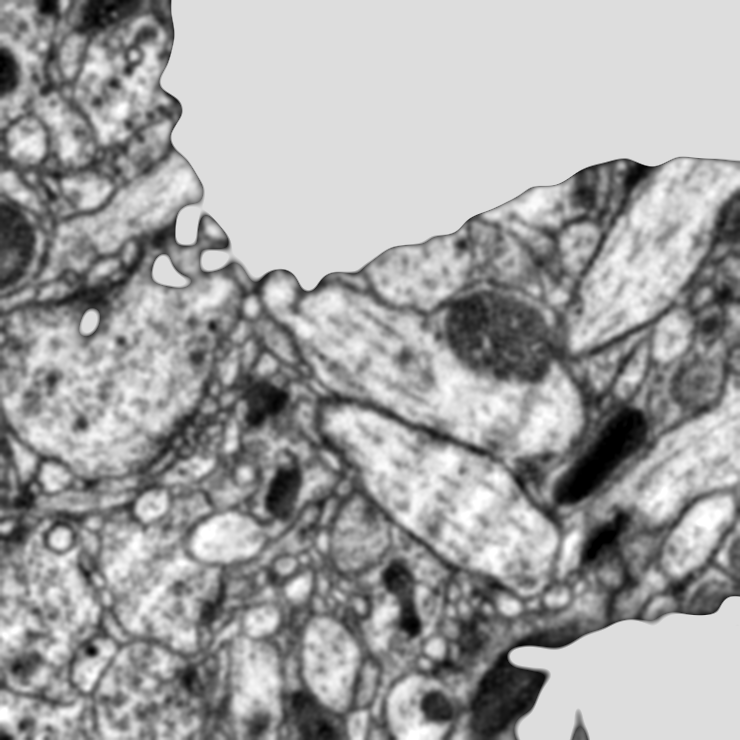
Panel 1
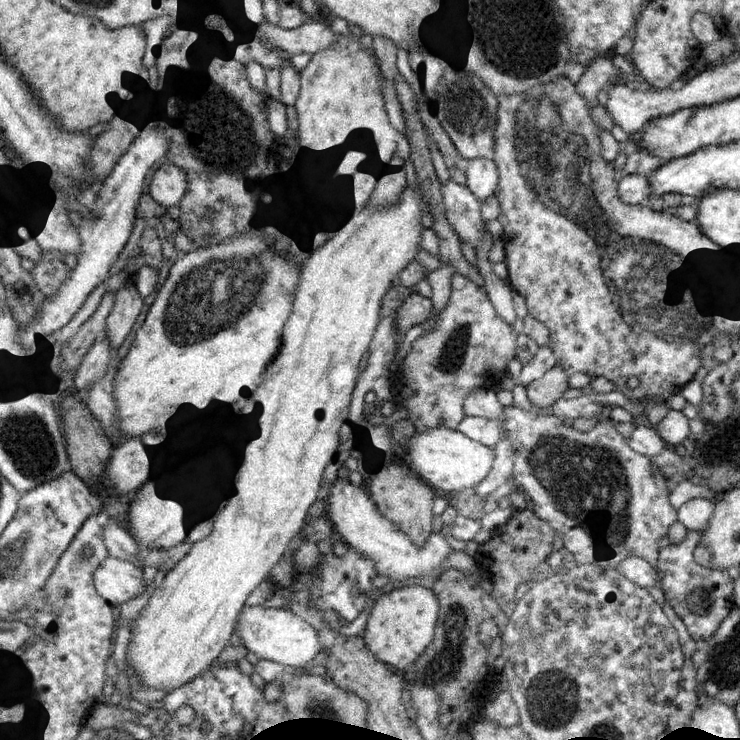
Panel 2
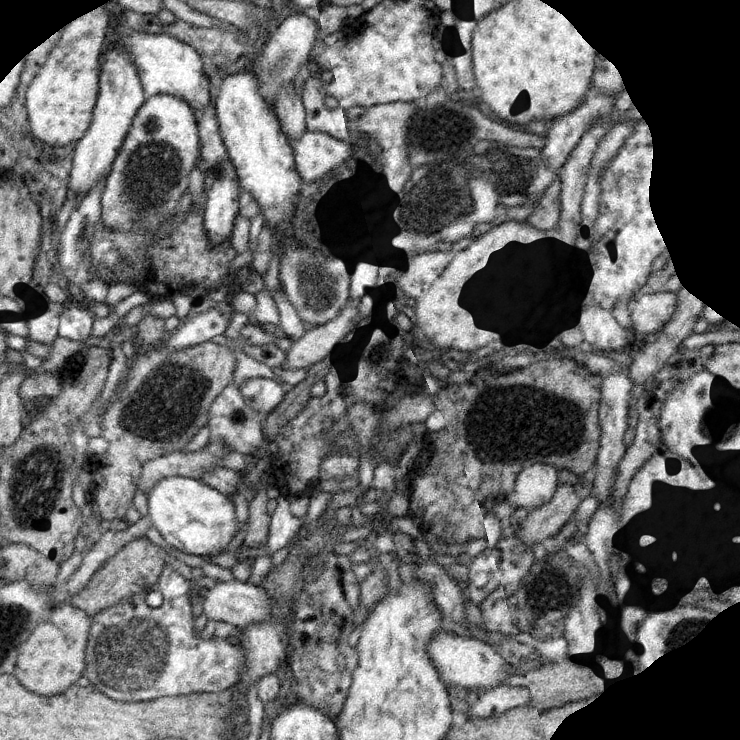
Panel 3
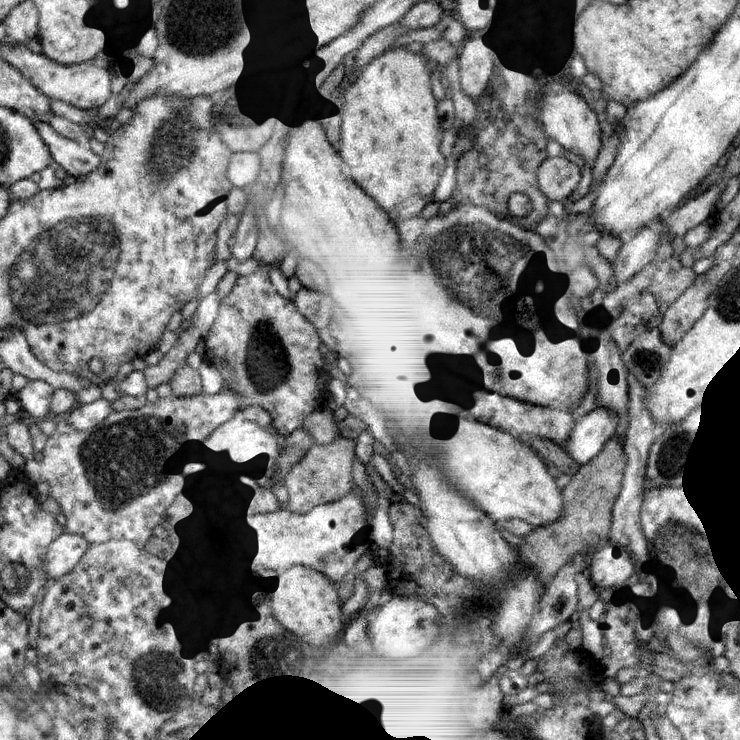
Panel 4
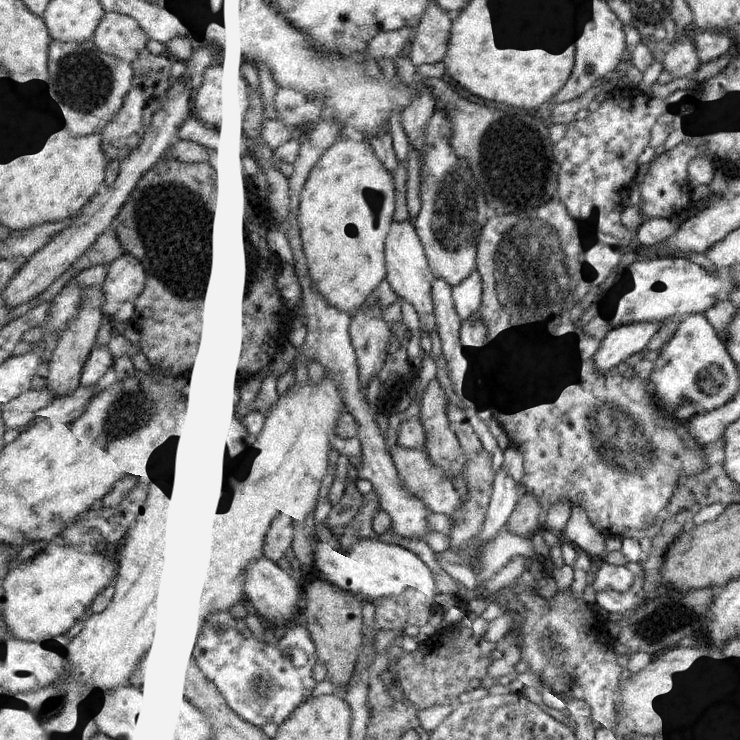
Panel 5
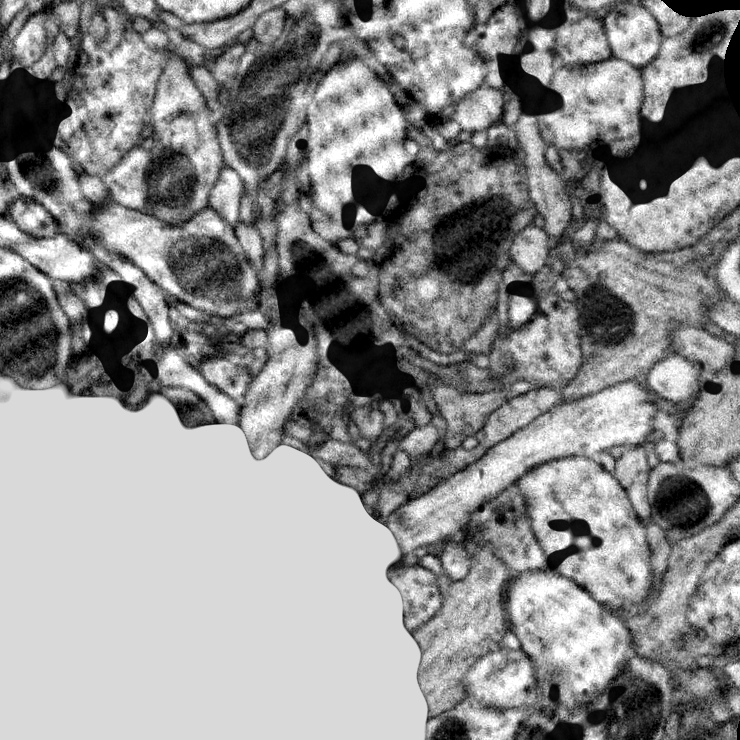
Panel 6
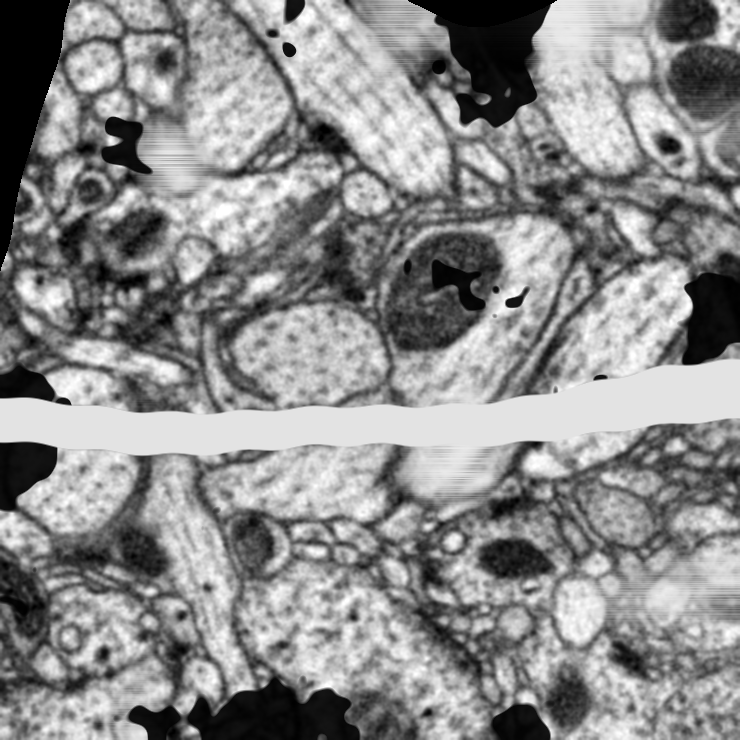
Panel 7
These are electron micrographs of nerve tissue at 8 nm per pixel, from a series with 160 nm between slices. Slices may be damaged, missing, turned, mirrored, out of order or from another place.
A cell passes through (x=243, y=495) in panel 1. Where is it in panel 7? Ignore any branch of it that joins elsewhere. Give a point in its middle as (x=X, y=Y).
(x=516, y=622)

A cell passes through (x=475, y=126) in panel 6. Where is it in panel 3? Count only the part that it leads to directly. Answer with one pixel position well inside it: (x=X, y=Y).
(x=600, y=328)

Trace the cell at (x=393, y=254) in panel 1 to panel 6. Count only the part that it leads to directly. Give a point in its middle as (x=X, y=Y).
(x=356, y=152)

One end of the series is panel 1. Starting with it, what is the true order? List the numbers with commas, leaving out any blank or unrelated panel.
1, 7, 4, 2, 5, 3, 6

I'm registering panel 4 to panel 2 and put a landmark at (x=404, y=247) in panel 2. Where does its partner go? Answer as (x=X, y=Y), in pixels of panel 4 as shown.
(x=323, y=232)

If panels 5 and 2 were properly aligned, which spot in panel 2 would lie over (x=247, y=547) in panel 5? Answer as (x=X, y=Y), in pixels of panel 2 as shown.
(x=304, y=447)

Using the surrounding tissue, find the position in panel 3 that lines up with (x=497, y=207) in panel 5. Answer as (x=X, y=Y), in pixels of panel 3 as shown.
(x=404, y=169)

